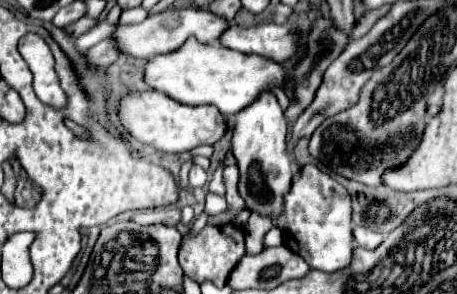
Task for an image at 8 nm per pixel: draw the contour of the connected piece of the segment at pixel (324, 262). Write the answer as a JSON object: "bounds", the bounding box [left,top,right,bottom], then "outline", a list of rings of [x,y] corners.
{"bounds":[277,164,353,271],"outline":[[[307,164],[299,169],[293,179],[293,187],[285,199],[285,213],[277,227],[283,233],[283,241],[291,251],[303,255],[311,269],[341,271],[351,265],[353,259],[353,221],[351,221],[351,195],[316,164]]]}

